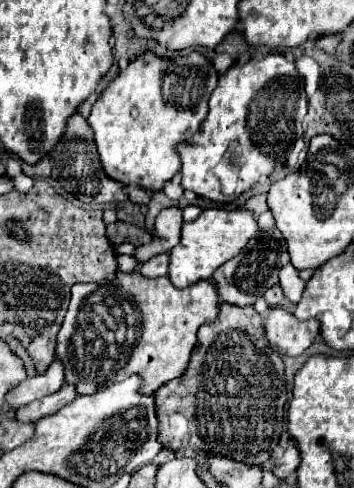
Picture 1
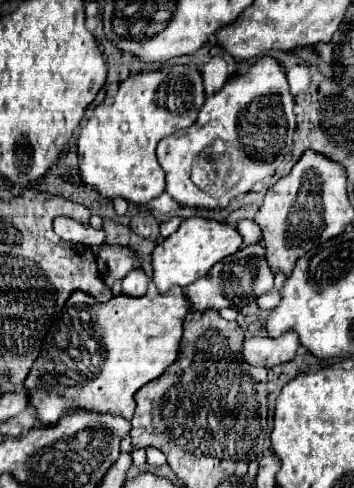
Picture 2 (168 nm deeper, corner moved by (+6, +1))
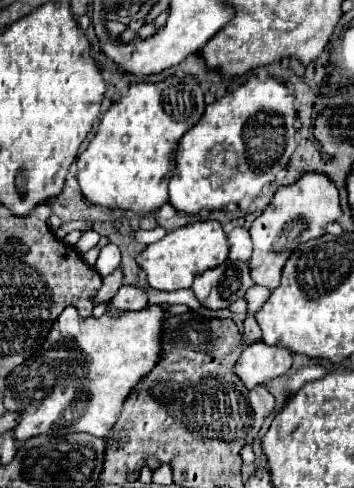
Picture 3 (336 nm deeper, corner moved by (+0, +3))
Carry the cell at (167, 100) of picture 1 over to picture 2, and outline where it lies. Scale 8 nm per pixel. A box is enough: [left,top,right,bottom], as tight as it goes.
[77,65,205,205]

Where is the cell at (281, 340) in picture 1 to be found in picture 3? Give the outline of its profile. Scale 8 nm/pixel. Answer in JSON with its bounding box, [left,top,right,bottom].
[233,343,293,389]

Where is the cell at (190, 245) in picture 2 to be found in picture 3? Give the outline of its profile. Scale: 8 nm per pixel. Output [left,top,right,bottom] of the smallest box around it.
[137,221,227,291]

